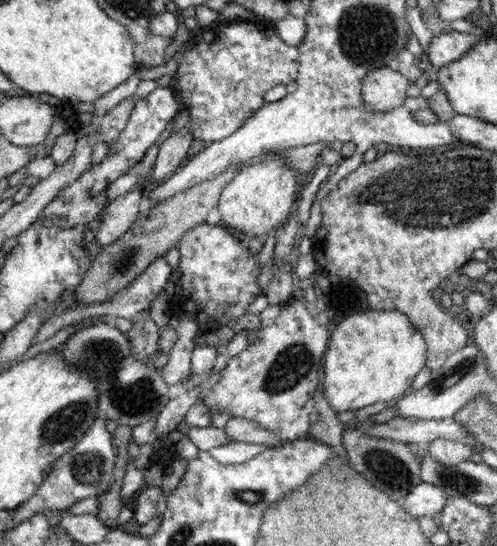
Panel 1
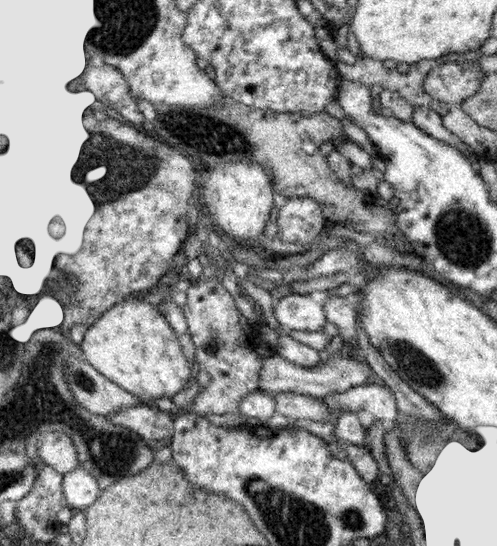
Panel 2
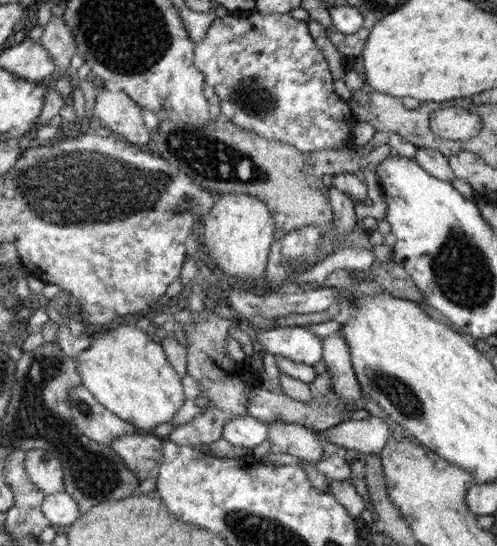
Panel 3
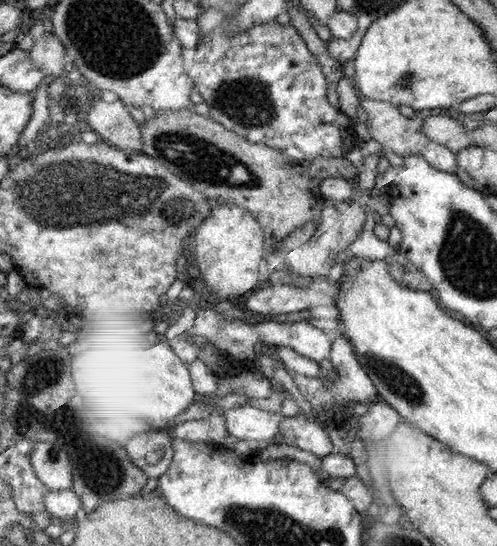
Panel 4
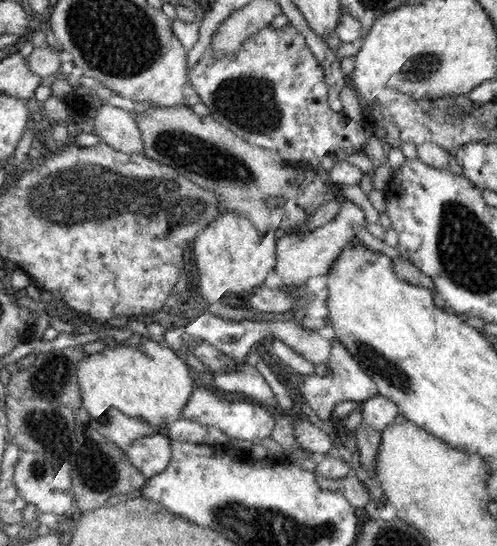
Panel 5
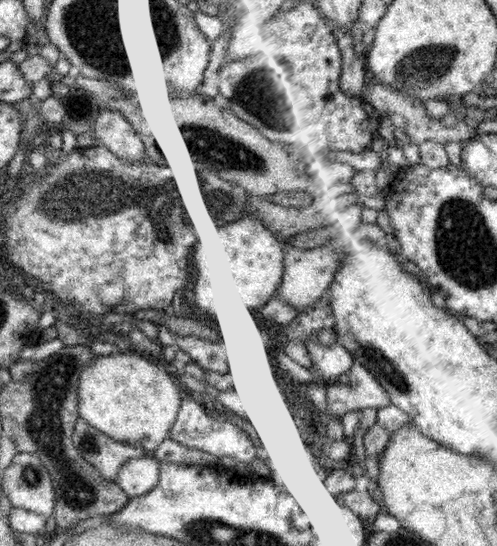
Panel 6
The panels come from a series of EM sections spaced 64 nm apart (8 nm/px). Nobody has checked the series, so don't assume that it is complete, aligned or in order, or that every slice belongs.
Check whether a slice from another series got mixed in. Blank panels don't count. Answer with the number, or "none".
none

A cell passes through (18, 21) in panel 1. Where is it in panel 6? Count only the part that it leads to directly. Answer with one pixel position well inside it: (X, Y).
(440, 41)

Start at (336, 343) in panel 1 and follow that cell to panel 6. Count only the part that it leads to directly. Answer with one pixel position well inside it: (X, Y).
(123, 394)

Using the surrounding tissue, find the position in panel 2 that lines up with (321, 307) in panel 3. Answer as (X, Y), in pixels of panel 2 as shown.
(324, 274)

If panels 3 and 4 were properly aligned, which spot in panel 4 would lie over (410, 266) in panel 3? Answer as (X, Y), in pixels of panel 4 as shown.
(418, 260)

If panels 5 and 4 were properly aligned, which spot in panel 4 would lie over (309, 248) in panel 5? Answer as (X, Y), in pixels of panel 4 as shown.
(311, 250)

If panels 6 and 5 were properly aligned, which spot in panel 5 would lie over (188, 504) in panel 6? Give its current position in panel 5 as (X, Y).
(200, 486)

